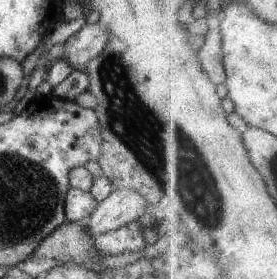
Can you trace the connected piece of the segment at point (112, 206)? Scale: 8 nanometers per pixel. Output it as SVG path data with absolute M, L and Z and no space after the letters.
M115 188L107 198L96 204L92 215L88 219L83 219L81 223L95 238L98 234L137 221L147 213L147 209L147 201L140 192Z

